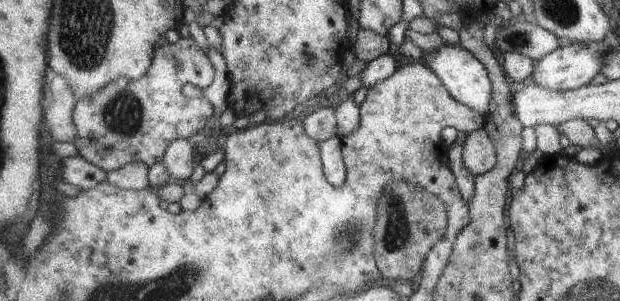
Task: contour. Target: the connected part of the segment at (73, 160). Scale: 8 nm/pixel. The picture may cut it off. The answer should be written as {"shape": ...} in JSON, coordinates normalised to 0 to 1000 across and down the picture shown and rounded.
{"shape":[[[127,515],[100,532],[95,591],[126,625],[153,625],[155,615],[169,608],[173,578]]]}

